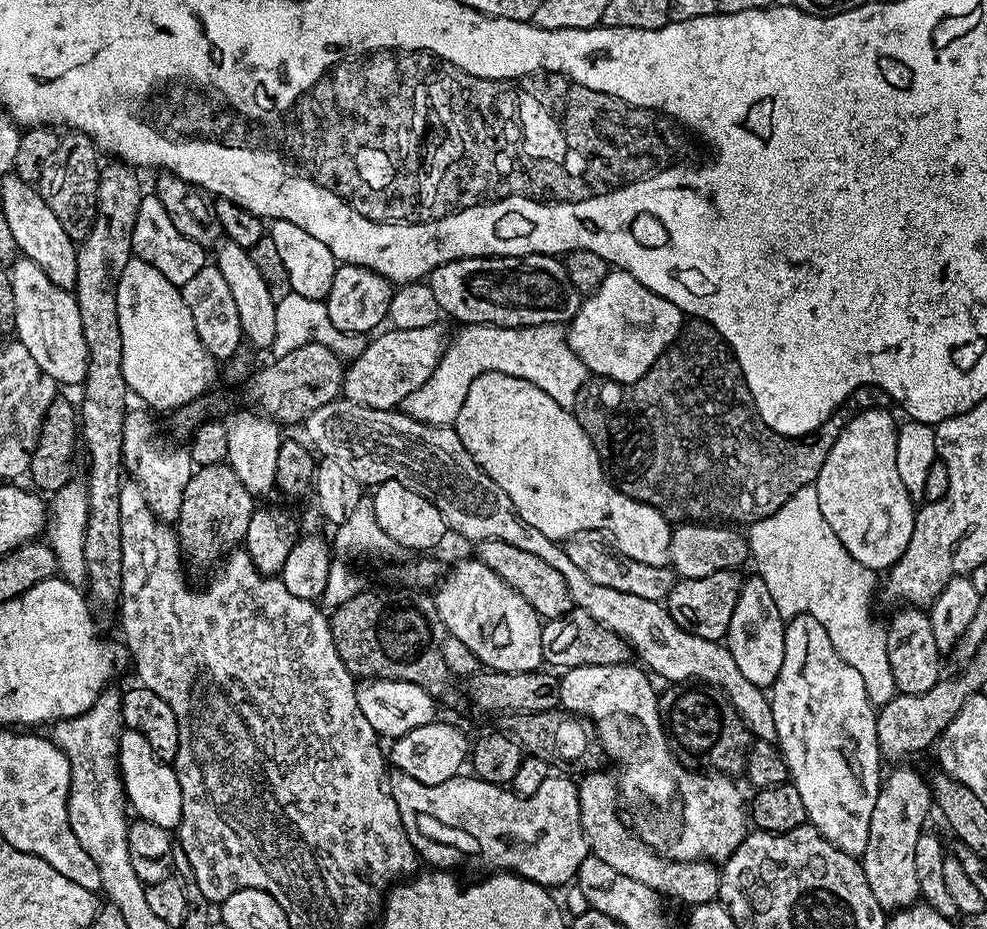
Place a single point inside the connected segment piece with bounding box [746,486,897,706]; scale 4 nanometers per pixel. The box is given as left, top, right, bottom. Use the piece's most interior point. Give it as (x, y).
(797, 553)

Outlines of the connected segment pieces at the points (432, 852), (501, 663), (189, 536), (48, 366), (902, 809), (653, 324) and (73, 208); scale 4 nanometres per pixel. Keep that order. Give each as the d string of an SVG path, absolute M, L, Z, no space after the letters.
M400 774L397 775L396 781L391 781L390 791L394 802L398 806L398 814L402 818L402 826L406 830L406 834L410 838L410 842L414 846L414 850L418 853L421 861L430 863L429 865L435 866L440 870L452 870L455 869L456 864L456 852L461 852L470 863L476 868L488 868L484 870L500 870L504 864L504 851L512 844L512 856L517 860L520 865L514 868L515 875L523 876L526 880L532 880L536 884L542 884L545 888L552 890L555 889L555 884L560 886L567 885L569 882L577 879L577 872L579 866L581 866L584 859L590 855L590 849L588 847L588 839L586 834L582 830L582 818L580 817L580 807L578 806L578 790L576 789L577 781L567 780L564 776L557 776L557 774L548 775L545 781L542 782L538 790L534 791L534 794L529 796L520 796L519 793L513 790L505 790L501 785L491 784L485 780L477 780L475 775L461 774L455 776L453 780L447 780L446 782L438 782L437 784L423 784L418 782L414 778Z
M475 558L460 560L442 584L443 580L435 589L434 599L443 631L474 650L485 669L535 672L544 664L542 617L530 602L526 602L526 598L522 598L522 594L518 594L518 590L498 578L490 566Z
M227 463L197 467L190 482L186 482L180 518L174 524L183 559L187 563L189 560L196 568L208 568L216 559L217 563L243 541L253 511L252 493L238 482L238 474L234 474Z
M21 256L11 263L9 276L15 308L12 328L16 330L17 341L57 385L83 385L88 370L88 351L82 338L82 314L78 314L75 295L67 288L55 286L40 266Z
M900 768L889 777L883 779L880 792L877 794L876 804L870 818L868 842L862 855L866 882L870 882L870 890L874 890L874 898L886 910L911 908L920 900L918 873L914 866L915 843L924 831L926 818L933 809L934 803L930 791L929 781L910 768Z
M612 270L596 287L596 291L581 303L578 314L567 325L566 339L576 357L588 367L593 377L629 384L642 378L642 374L646 374L646 370L654 366L658 357L681 339L685 323L684 312L678 310L674 302L646 290L646 286L642 286L642 282L638 282L638 278L628 272Z
M65 131L60 136L58 150L54 150L50 162L42 170L42 178L38 181L40 197L54 210L58 222L62 222L62 230L70 234L74 241L82 241L94 226L96 217L96 199L98 198L98 182L101 165L96 164L98 149L91 138L81 132Z

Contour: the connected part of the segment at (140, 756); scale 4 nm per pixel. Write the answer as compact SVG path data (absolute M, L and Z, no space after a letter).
M120 733L120 751L118 753L120 779L124 781L124 794L127 803L136 811L141 820L154 822L162 829L173 831L182 818L182 798L176 777L176 769L171 763L157 759L154 750L144 741L142 734Z

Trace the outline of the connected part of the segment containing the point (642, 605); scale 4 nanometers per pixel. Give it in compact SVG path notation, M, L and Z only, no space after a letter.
M341 398L326 406L318 406L318 410L311 412L303 421L302 428L308 431L309 438L307 437L307 439L321 457L336 459L337 462L344 464L352 473L353 478L359 480L361 485L375 486L391 480L402 482L402 486L410 486L410 490L422 494L422 498L426 498L430 502L434 502L434 506L438 506L438 511L442 513L442 518L448 523L448 527L453 533L457 532L458 535L472 540L471 542L481 540L510 542L510 546L518 546L518 550L527 550L530 554L542 558L542 562L554 566L554 570L558 570L558 574L562 574L562 578L566 578L566 586L570 586L573 605L586 611L602 626L617 632L629 645L631 651L636 656L640 655L639 663L653 677L661 676L664 680L688 680L684 682L699 682L704 686L719 688L734 706L734 710L738 710L738 714L744 719L749 732L755 739L775 741L774 717L771 713L769 693L763 688L754 686L754 682L749 682L745 678L742 670L738 670L738 665L734 663L730 650L721 641L698 638L698 634L690 634L686 630L682 630L682 626L678 626L678 622L674 622L674 618L670 618L667 607L661 601L638 598L635 594L625 594L623 590L614 590L610 586L598 586L598 582L594 582L588 575L582 574L582 570L578 570L578 566L574 566L574 562L570 562L570 558L557 541L546 538L546 534L542 534L542 530L534 530L534 526L526 524L524 519L517 514L514 510L514 502L510 502L510 498L506 498L506 490L502 490L502 486L498 486L498 482L494 482L494 478L485 474L479 464L474 462L474 458L466 450L466 446L462 446L455 427L424 424L420 420L408 416L403 410L391 408L374 410Z

